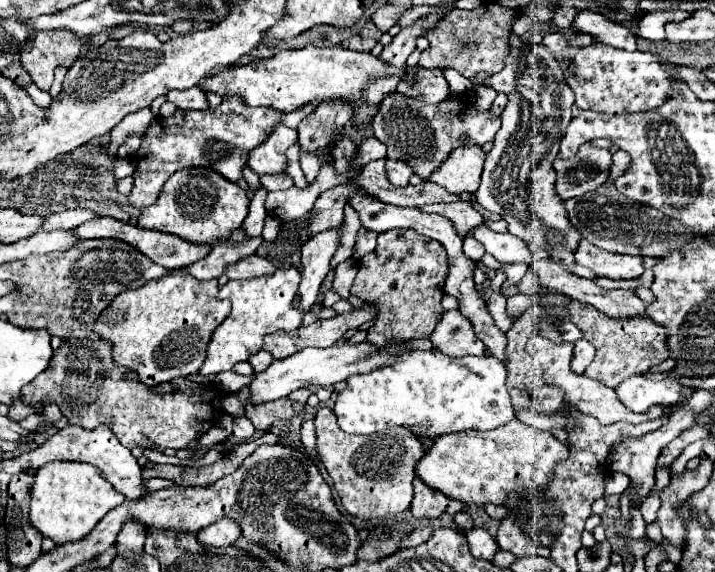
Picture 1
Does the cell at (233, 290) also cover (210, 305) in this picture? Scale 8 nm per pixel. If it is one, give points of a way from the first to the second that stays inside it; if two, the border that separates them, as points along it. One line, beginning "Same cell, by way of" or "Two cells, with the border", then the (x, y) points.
Two cells, with the border (199, 372), (207, 356), (207, 347), (211, 335), (231, 312), (231, 304), (228, 300), (220, 300), (218, 298), (217, 293), (220, 286)

